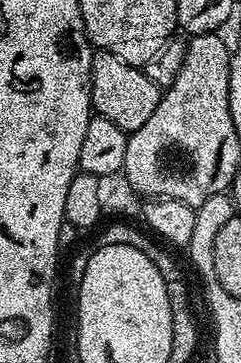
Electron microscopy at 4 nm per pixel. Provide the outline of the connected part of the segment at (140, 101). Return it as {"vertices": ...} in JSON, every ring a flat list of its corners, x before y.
{"vertices":[[100,50,91,56,89,86,94,114,105,117,105,121,113,121,117,129,128,133,141,129,141,125,153,117,153,109,157,109,161,94,161,88,149,81,142,69,113,57,113,53]]}

